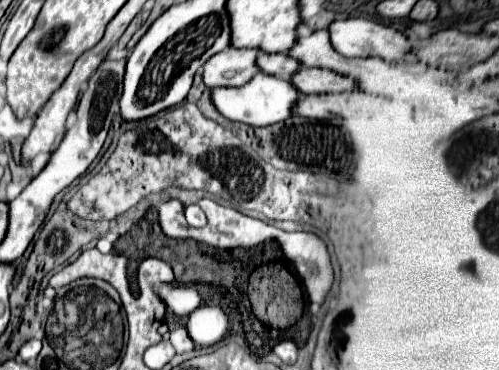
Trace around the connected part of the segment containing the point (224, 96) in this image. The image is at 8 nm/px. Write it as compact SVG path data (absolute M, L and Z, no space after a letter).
M266 73L254 75L254 79L250 79L250 83L242 85L242 87L214 87L214 89L210 89L210 99L212 99L214 107L226 119L240 121L240 123L254 125L254 127L286 121L292 115L292 107L296 103L296 97L298 97L298 91L292 87L290 81L276 79Z

